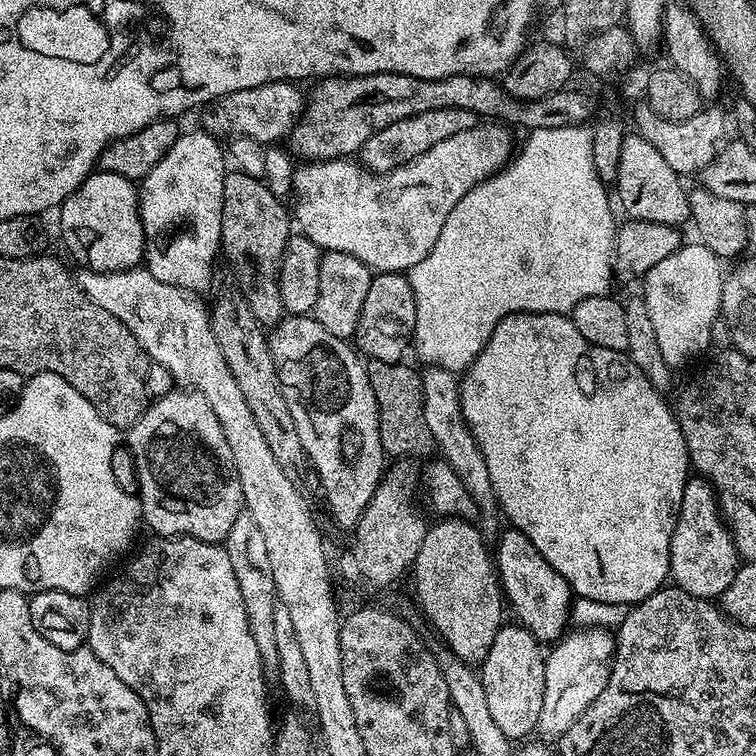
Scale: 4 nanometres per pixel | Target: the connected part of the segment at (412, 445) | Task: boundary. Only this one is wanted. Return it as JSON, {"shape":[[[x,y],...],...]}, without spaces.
{"shape":[[[368,360],[366,364],[370,378],[370,390],[374,390],[374,398],[378,406],[378,422],[380,423],[380,441],[385,453],[392,456],[424,456],[428,458],[437,451],[430,429],[426,427],[426,414],[422,402],[422,375],[408,365],[408,362],[395,364],[381,360]]]}

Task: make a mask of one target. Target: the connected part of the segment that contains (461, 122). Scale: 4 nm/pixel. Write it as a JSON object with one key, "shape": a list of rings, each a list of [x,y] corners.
{"shape":[[[434,110],[426,114],[411,116],[405,120],[386,126],[386,130],[378,130],[378,134],[370,137],[359,150],[358,160],[367,171],[377,174],[392,172],[409,164],[414,158],[421,156],[430,146],[438,146],[450,134],[458,134],[467,128],[473,128],[478,118],[470,110]]]}

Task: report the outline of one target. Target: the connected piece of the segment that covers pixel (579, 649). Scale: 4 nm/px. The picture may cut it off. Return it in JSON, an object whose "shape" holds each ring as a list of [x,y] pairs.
{"shape":[[[584,626],[580,632],[569,631],[563,638],[555,641],[553,652],[547,653],[546,690],[542,694],[542,714],[539,731],[549,732],[555,738],[566,731],[602,694],[612,673],[612,659],[616,654],[616,637],[607,627]]]}

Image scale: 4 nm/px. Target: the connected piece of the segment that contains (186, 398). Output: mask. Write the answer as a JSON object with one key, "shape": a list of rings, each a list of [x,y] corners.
{"shape":[[[173,390],[167,392],[164,396],[157,396],[145,408],[143,414],[134,422],[134,426],[127,429],[126,444],[132,451],[132,456],[136,459],[136,480],[140,483],[138,495],[140,498],[140,510],[142,520],[145,525],[148,524],[156,531],[155,535],[160,538],[171,538],[174,536],[189,536],[198,538],[202,542],[219,544],[224,542],[230,533],[230,528],[234,525],[234,520],[245,511],[244,495],[242,494],[242,482],[238,482],[238,470],[234,470],[234,454],[230,454],[230,446],[226,442],[226,434],[222,434],[222,426],[218,426],[218,418],[214,418],[214,410],[206,403],[206,398],[202,394],[191,390]]]}

